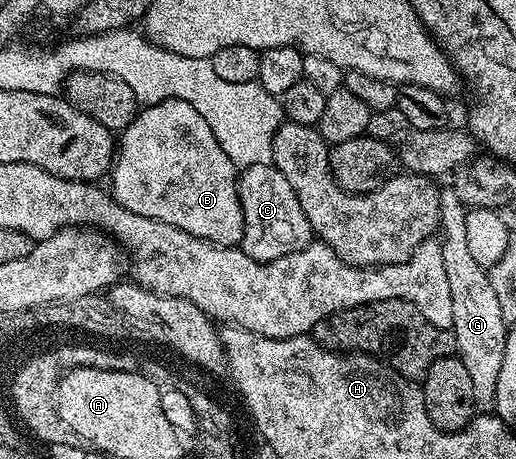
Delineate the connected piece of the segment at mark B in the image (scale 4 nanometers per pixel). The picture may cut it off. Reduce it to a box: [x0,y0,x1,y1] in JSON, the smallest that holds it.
[111,99,243,247]

